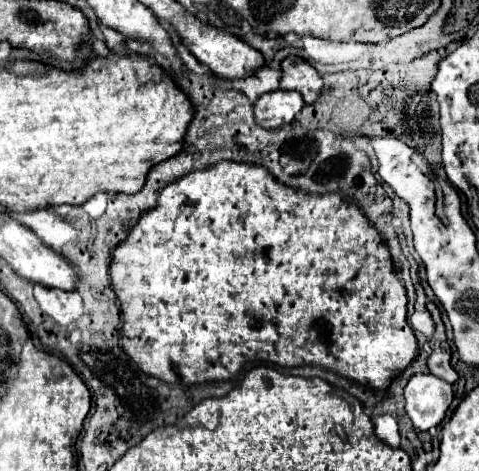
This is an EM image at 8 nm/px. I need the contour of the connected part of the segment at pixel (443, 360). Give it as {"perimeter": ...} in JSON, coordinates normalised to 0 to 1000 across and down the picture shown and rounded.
{"perimeter":[[[904,641],[891,645],[891,658],[900,662],[904,684],[912,692],[912,701],[908,701],[904,718],[900,718],[904,747],[900,747],[896,764],[891,764],[896,790],[908,794],[908,798],[916,798],[916,803],[925,803],[925,807],[933,807],[937,815],[946,815],[954,807],[954,790],[942,781],[942,735],[937,735],[933,713],[929,713],[929,688],[921,679],[916,654]]]}

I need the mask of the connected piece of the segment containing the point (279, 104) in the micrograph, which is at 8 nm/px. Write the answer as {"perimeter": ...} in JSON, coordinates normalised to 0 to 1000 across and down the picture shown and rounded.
{"perimeter":[[[574,191],[557,195],[537,208],[528,221],[532,255],[545,272],[587,272],[595,263],[608,263],[628,229],[637,225],[633,204],[616,191]]]}

